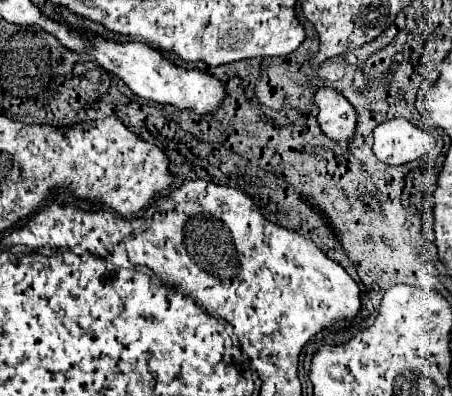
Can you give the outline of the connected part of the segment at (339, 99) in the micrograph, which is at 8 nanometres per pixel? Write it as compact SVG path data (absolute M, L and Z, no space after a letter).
M321 88L315 94L319 106L319 126L335 142L349 144L357 128L357 112L343 94L333 88Z

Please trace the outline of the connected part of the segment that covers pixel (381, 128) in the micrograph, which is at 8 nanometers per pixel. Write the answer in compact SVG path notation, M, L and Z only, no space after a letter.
M403 118L379 124L373 136L375 136L373 144L375 156L385 164L395 164L395 166L425 156L435 144L435 138L427 130L413 126Z

